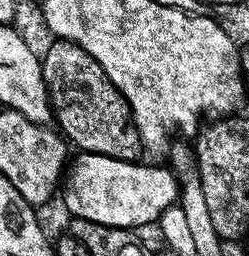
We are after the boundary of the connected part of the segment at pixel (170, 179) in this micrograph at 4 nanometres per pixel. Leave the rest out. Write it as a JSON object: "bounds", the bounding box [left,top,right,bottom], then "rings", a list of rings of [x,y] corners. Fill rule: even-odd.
{"bounds":[60,151,180,230],"rings":[[[79,151],[75,156],[67,165],[60,192],[60,199],[73,219],[137,230],[157,223],[161,214],[177,203],[180,184],[169,167],[140,164],[138,160],[110,158],[93,152]]]}

